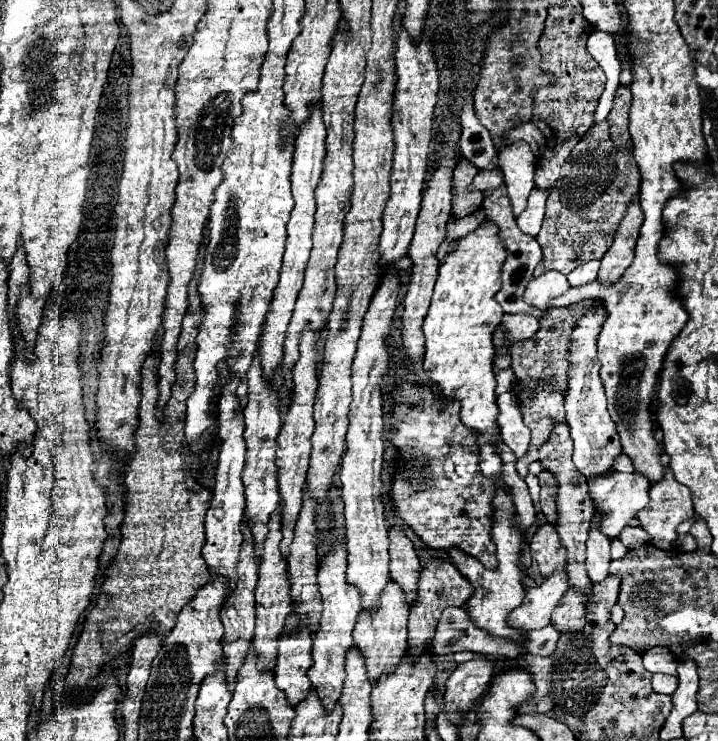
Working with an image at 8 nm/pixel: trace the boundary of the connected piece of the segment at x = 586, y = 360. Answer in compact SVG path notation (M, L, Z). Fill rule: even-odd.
M596 301L596 303L598 303L598 307L590 307L578 317L576 327L570 335L568 389L564 395L566 421L570 425L570 437L574 441L574 465L584 477L590 477L594 473L610 473L612 461L616 459L616 455L622 453L616 425L606 411L606 395L602 393L602 383L598 377L600 365L598 365L598 357L596 357L596 351L598 351L596 339L598 339L598 333L602 329L606 317L608 317L608 311L606 311L604 301Z

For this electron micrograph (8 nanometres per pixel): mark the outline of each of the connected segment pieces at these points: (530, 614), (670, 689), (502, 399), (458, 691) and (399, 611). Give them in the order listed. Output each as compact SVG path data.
M566 571L554 573L554 577L546 579L540 587L530 587L520 607L510 611L508 627L514 627L522 633L542 629L550 623L550 615L562 595L568 591Z
M654 675L652 677L652 689L656 693L672 695L678 687L679 680L677 677L666 677L666 675Z
M508 391L508 393L502 393L496 403L500 409L498 413L500 437L514 451L516 457L522 457L530 445L530 429L522 423L518 397L512 391Z
M476 655L472 661L458 665L458 669L448 677L444 689L444 701L448 707L448 717L458 723L464 719L464 713L472 707L472 699L480 697L496 669L498 657Z
M394 581L386 587L386 593L382 593L378 611L374 611L374 613L362 611L360 613L358 623L354 627L354 647L366 659L368 681L372 685L376 685L380 677L390 675L396 669L396 665L400 663L400 659L406 655L406 651L408 651L408 641L406 641L408 613L410 613L410 609L406 609L406 605L402 601L402 591L398 589L398 585Z

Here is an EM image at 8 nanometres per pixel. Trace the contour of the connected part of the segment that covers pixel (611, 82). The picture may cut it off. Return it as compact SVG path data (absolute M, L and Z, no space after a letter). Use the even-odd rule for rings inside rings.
M594 31L588 39L588 51L590 55L598 61L598 65L602 67L602 71L606 73L606 89L600 97L600 103L598 103L598 109L596 109L596 123L606 119L610 109L612 109L612 103L614 103L614 95L616 95L616 89L620 87L620 61L618 61L618 55L616 55L616 43L614 43L614 37L610 33L604 33L604 31Z

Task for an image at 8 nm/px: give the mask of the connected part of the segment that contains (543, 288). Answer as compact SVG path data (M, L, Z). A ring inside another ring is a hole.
M550 271L550 273L544 273L530 281L530 285L524 293L524 301L532 307L546 309L550 299L566 293L568 289L570 289L570 285L568 285L566 275L562 275L558 271Z

